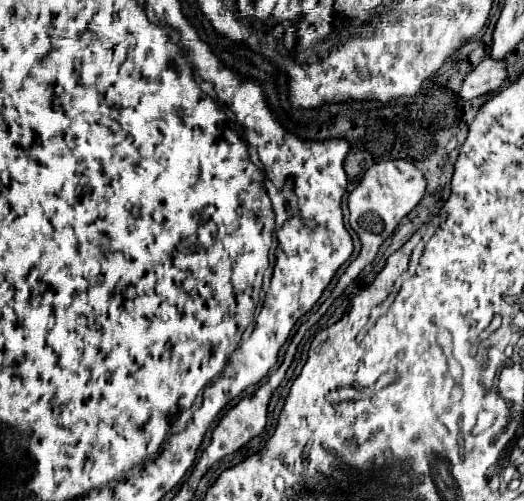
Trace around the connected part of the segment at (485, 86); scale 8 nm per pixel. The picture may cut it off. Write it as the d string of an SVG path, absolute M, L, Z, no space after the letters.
M484 57L484 61L464 79L458 97L462 101L472 101L486 93L494 93L500 89L504 79L506 79L504 61L492 61L490 57Z

